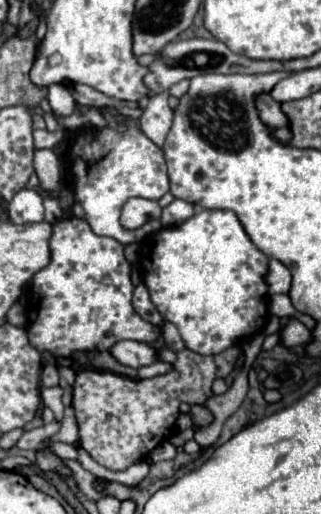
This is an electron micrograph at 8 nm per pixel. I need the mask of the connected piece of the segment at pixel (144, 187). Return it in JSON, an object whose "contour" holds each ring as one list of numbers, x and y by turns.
{"contour":[[104,112,102,116,106,118,106,126,98,128,92,132,84,133,77,137,72,144,72,164,70,167,73,179,74,200,82,204,84,208,84,218,90,224,90,228,98,236,110,236,120,243,128,244,124,228,120,226,120,210,128,198,148,198,148,200,160,200,168,190,170,190,170,180,166,172,166,160,164,152,160,146,156,146,142,130,136,118,122,116,122,114,112,114]]}

